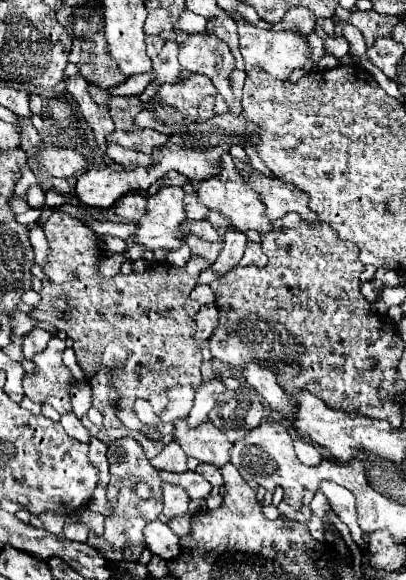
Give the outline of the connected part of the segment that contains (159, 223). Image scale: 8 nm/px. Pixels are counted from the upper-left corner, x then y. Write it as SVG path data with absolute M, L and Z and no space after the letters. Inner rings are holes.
M160 188L154 196L148 196L146 214L138 220L138 228L130 244L140 244L146 250L176 250L184 238L178 236L178 226L186 220L184 192L182 188Z

